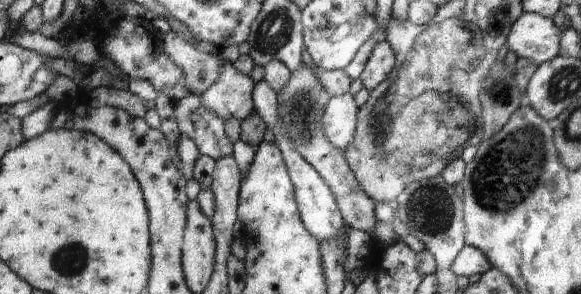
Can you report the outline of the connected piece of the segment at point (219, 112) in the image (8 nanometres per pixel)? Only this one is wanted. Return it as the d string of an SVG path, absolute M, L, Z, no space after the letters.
M226 62L217 80L200 95L200 101L224 122L231 117L244 121L254 110L252 92L255 83Z

